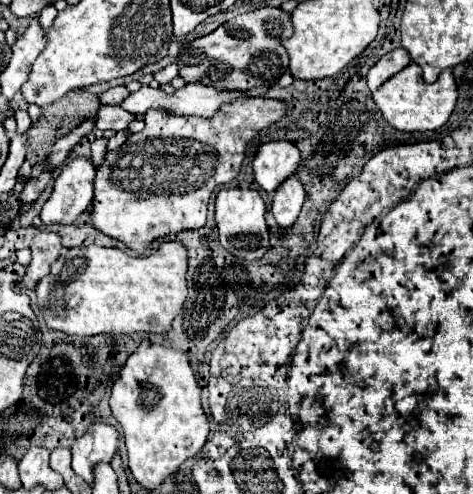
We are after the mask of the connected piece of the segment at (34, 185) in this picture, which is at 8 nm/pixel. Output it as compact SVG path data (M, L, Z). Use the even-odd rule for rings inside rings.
M41 173L39 177L33 177L33 179L23 187L23 191L17 195L17 199L21 201L21 205L33 203L33 201L43 193L45 185L49 183L49 179L51 179L51 173Z

